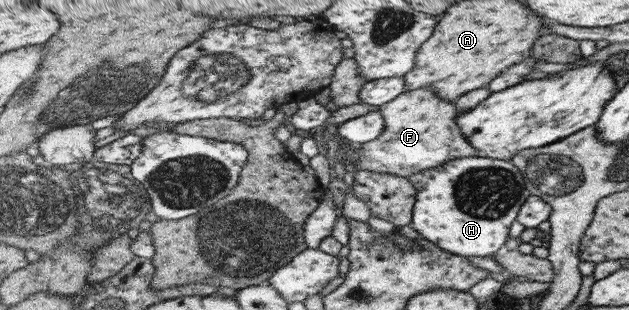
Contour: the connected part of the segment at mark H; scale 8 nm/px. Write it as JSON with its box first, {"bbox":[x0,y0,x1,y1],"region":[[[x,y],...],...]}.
{"bbox":[406,157,530,257],"region":[[[487,157],[459,158],[439,167],[414,172],[406,178],[415,189],[415,201],[410,222],[421,238],[437,245],[439,250],[459,257],[492,257],[508,239],[511,222],[516,220],[521,203],[530,195],[525,182],[510,160],[493,160]]]}

